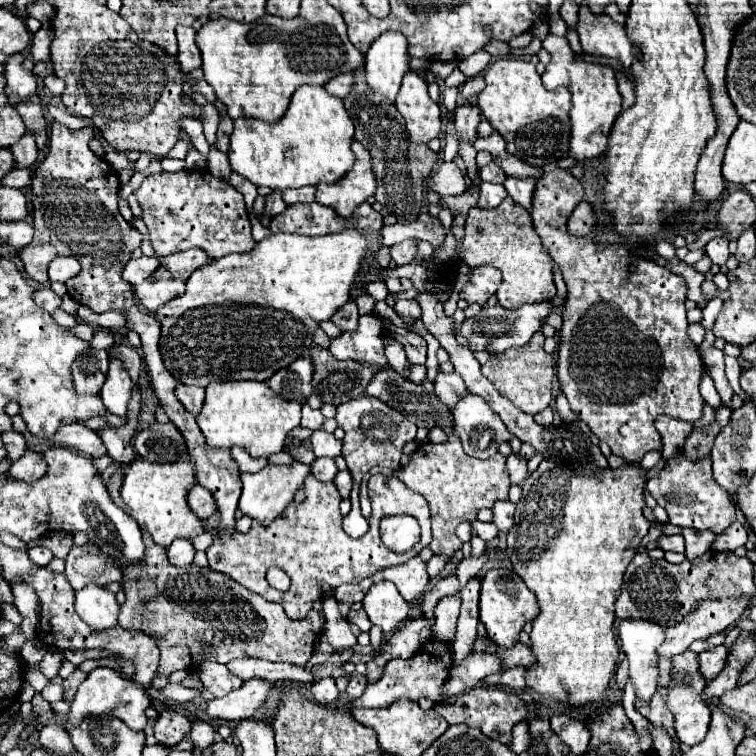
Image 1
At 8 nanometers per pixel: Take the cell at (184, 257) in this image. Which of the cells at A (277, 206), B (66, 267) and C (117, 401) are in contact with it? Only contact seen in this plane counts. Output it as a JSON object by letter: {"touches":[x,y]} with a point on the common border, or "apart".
{"A":"apart","B":"apart","C":"apart"}

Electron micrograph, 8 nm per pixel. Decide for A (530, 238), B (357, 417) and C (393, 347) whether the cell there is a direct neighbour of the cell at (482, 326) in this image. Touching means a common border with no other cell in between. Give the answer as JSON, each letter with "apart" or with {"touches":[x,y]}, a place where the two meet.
{"A":{"touches":[523,304]},"B":"apart","C":"apart"}

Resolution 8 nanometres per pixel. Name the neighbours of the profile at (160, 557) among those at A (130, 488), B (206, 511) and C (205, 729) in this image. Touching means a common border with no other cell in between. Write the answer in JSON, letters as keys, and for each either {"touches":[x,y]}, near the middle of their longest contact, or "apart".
{"A":{"touches":[151,537]},"B":"apart","C":"apart"}

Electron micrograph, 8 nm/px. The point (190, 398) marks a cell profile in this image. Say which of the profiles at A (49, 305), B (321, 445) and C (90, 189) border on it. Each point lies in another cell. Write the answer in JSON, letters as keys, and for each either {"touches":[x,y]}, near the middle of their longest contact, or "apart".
{"A":"apart","B":"apart","C":{"touches":[180,402]}}

